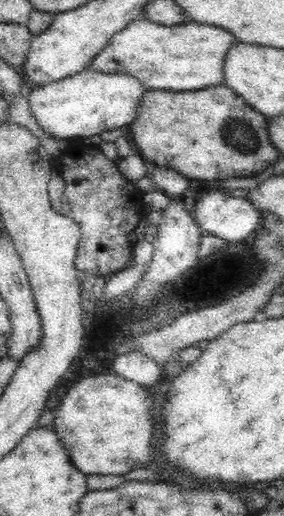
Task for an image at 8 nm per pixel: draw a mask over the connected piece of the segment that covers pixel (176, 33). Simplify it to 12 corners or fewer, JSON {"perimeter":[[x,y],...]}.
{"perimeter":[[139,18],[86,69],[128,74],[147,91],[222,84],[235,41],[191,21]]}

